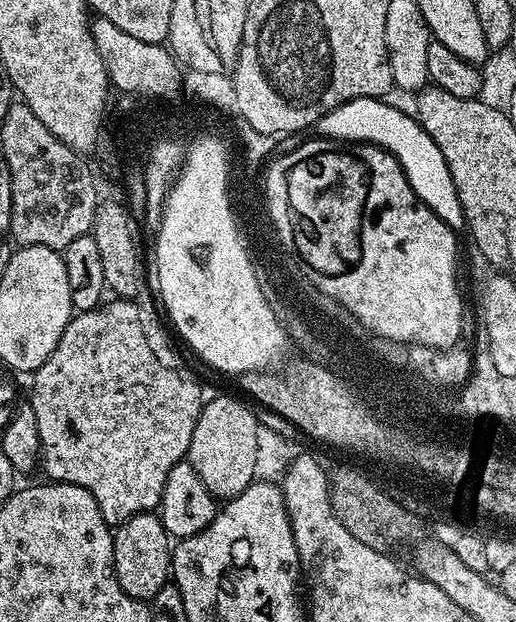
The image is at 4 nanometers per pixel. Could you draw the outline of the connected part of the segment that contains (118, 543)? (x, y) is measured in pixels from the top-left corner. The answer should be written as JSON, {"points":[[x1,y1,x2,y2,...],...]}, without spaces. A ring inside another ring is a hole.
{"points":[[155,513,135,514,121,526,115,527,112,547,114,572,122,592,126,592,132,598,151,600,158,588,169,585,172,568,170,537]]}

